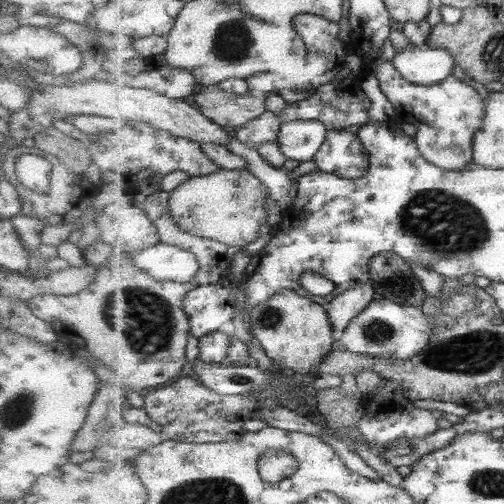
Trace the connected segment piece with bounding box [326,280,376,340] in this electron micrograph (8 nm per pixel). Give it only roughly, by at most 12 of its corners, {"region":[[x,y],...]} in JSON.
{"region":[[369,280],[327,304],[335,340],[373,302]]}

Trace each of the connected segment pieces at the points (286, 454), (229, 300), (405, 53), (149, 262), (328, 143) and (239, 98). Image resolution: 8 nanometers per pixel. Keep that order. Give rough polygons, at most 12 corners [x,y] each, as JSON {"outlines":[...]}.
{"outlines":[[[283,449],[260,457],[262,478],[271,483],[294,476],[299,460]],[[232,283],[197,287],[183,303],[195,337],[235,318]],[[428,43],[397,49],[391,61],[402,78],[443,83],[457,66],[449,51]],[[161,242],[129,254],[143,272],[189,283],[195,253]],[[330,130],[313,161],[347,179],[367,175],[358,134]],[[215,85],[191,100],[231,131],[268,111],[260,91],[238,95]]]}

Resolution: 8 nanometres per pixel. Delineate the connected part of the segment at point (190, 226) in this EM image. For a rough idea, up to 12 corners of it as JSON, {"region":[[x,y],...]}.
{"region":[[251,171],[188,177],[170,192],[185,231],[245,248],[269,222]]}

